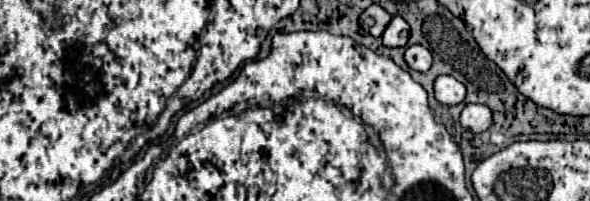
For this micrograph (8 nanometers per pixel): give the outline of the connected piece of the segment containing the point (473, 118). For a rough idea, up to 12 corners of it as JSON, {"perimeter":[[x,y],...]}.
{"perimeter":[[466,104],[460,124],[474,134],[492,126],[492,110]]}

